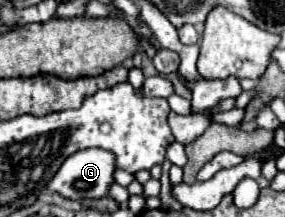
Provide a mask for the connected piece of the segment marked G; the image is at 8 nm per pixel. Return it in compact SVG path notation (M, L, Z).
M101 148L79 150L69 156L59 172L47 182L45 190L69 200L103 198L113 184L115 156Z

